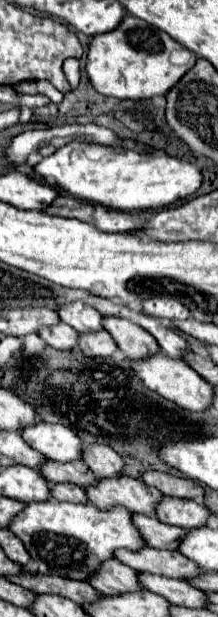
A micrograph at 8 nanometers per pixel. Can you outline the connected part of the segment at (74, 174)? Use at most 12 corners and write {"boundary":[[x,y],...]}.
{"boundary":[[66,144],[34,172],[116,210],[170,206],[202,184],[196,166]]}

